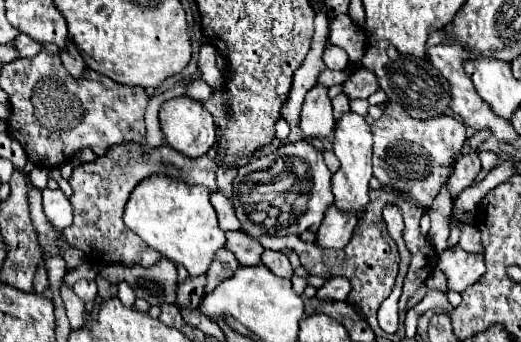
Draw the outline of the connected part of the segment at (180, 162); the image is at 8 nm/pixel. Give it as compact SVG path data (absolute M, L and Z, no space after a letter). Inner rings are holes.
M139 143L117 145L109 149L107 155L97 157L91 163L83 163L73 171L73 177L69 179L69 185L73 187L73 197L69 199L73 205L73 223L63 231L63 239L69 245L81 249L85 253L85 259L93 265L135 263L135 265L151 267L161 259L161 255L155 249L147 247L143 239L139 239L123 223L123 209L131 191L139 181L155 173L181 179L191 185L203 185L209 191L217 191L215 171L217 171L217 163L207 155L191 159L171 149L169 145L163 145L159 149L151 149L149 145L139 145Z

